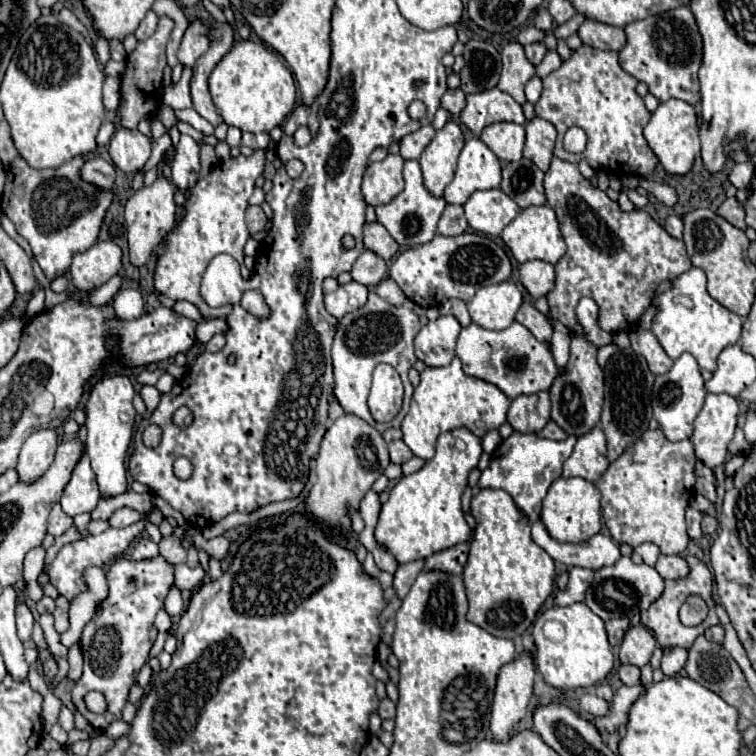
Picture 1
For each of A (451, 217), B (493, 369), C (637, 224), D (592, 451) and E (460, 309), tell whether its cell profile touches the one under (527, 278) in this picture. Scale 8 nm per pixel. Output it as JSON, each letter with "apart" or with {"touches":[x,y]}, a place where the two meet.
{"A":"apart","B":"apart","C":{"touches":[554,282]},"D":"apart","E":"apart"}

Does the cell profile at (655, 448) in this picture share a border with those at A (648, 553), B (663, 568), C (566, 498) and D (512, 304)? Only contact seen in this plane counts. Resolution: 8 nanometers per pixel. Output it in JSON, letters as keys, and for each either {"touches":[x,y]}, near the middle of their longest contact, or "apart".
{"A":{"touches":[649,542]},"B":{"touches":[671,554]},"C":{"touches":[600,504]},"D":"apart"}

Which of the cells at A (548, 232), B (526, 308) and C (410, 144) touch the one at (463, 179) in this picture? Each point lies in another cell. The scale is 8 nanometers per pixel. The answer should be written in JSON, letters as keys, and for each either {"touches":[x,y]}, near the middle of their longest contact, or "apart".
{"A":"apart","B":"apart","C":"apart"}

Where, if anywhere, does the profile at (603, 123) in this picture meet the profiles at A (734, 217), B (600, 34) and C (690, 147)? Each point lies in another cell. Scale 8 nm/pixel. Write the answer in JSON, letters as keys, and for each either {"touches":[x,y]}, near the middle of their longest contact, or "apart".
{"A":"apart","B":{"touches":[598,48]},"C":{"touches":[647,141]}}

